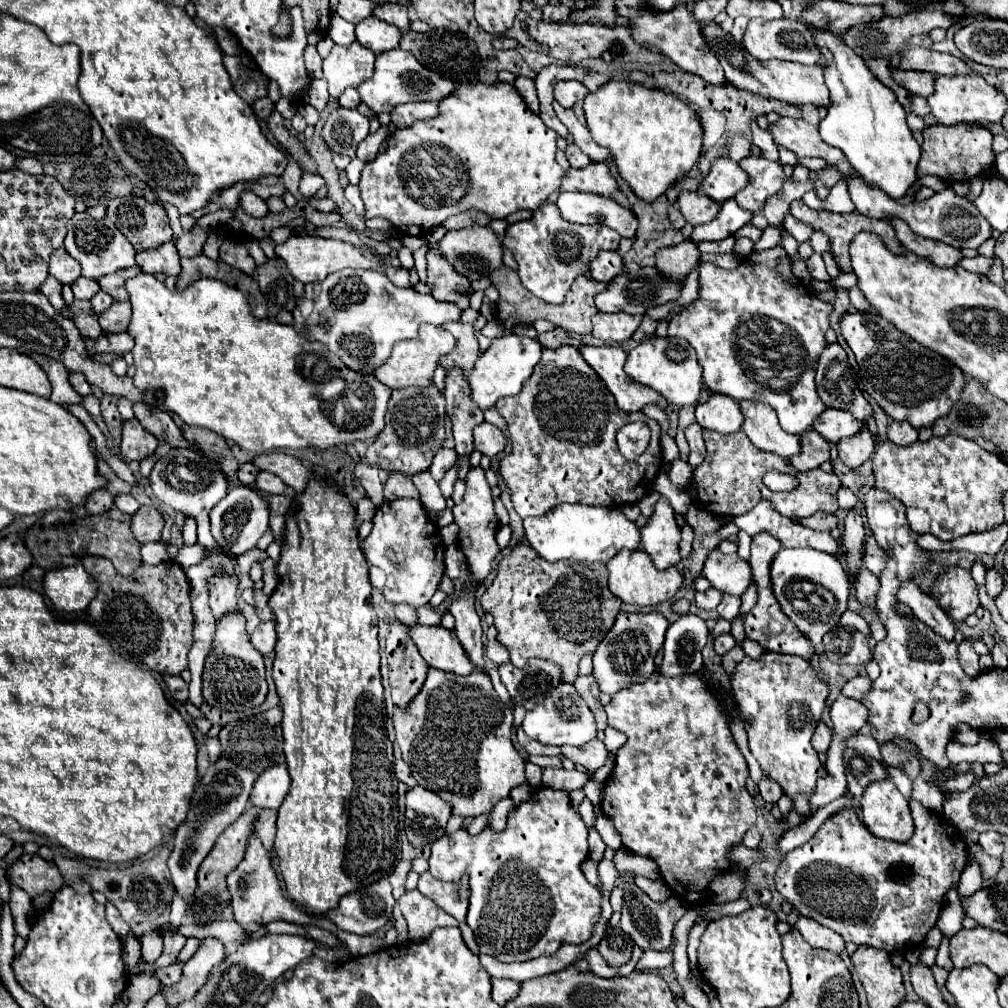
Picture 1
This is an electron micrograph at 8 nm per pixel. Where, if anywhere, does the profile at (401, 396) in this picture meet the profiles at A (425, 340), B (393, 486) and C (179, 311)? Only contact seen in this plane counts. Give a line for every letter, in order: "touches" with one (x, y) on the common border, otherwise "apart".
A: touches (412, 386)
B: touches (401, 471)
C: touches (385, 415)

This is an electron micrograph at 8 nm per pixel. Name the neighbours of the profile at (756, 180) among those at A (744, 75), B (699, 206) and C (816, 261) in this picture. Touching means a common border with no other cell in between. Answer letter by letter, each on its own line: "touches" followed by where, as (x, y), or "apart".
A: apart
B: apart
C: apart

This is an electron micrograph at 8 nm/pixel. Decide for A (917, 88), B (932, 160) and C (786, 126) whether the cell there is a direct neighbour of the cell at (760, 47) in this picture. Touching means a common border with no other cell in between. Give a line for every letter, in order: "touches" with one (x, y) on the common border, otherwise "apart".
A: apart
B: apart
C: apart

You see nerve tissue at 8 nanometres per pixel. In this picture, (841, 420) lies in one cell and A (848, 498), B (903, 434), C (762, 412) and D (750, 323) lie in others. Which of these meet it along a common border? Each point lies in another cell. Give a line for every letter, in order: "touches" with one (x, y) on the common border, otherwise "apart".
A: apart
B: apart
C: apart
D: touches (816, 418)

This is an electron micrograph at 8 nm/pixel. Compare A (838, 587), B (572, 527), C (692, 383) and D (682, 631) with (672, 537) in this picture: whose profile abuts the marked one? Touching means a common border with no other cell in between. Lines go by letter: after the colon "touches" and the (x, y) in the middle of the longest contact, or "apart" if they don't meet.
A: apart
B: touches (639, 538)
C: apart
D: apart

